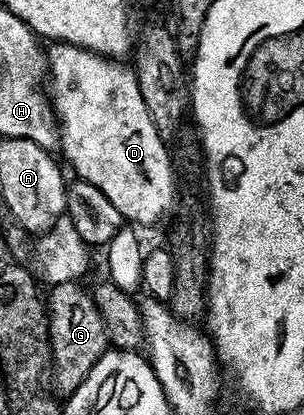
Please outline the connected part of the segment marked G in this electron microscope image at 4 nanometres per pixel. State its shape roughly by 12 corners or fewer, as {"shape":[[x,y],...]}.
{"shape":[[83,284],[46,293],[50,385],[64,399],[108,352]]}

